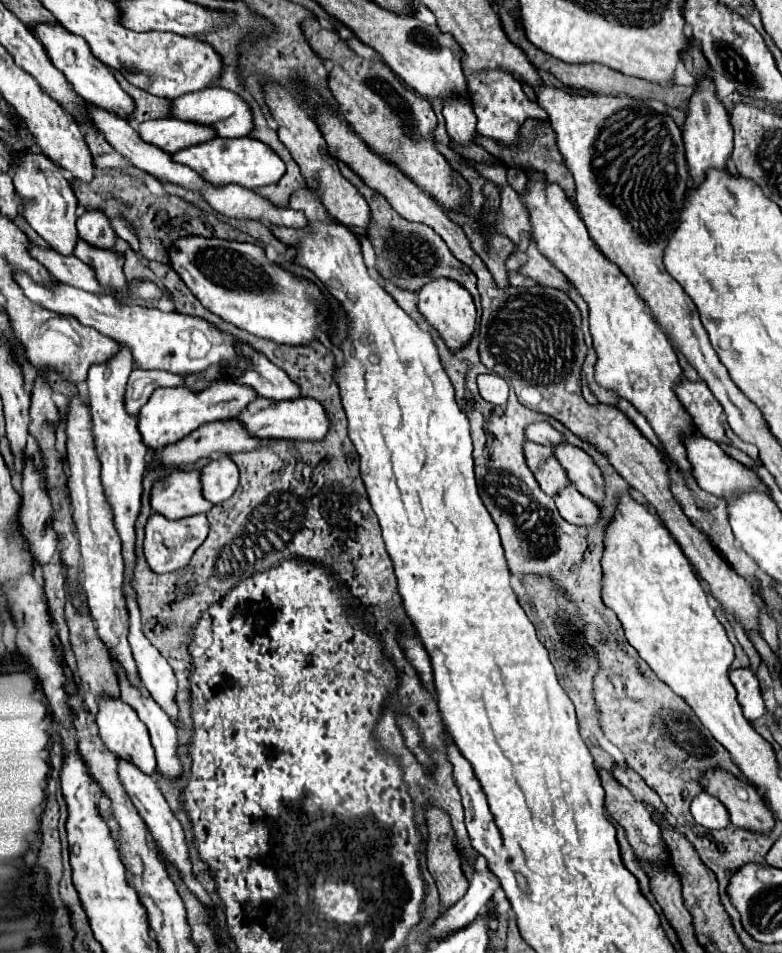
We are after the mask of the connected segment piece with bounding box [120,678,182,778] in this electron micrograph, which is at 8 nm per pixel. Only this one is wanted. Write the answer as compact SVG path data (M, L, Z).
M120 682L120 698L128 702L140 716L140 720L148 726L148 732L152 736L152 746L156 750L156 760L158 760L158 770L170 778L176 778L182 774L180 770L180 760L176 756L176 728L170 722L168 714L152 702L152 696L148 690L140 686L128 686L128 682Z

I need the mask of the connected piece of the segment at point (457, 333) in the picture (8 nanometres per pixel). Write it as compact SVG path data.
M436 278L428 282L428 286L422 286L422 290L418 292L418 310L438 330L438 334L446 340L446 344L452 350L462 348L474 332L474 324L476 324L474 300L468 294L468 290L464 290L460 282L452 282L452 278Z

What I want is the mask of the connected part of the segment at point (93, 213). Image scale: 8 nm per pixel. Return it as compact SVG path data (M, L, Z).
M86 210L78 218L76 228L78 228L78 236L96 248L110 248L116 246L118 242L114 228L110 226L108 218L100 214L100 210Z

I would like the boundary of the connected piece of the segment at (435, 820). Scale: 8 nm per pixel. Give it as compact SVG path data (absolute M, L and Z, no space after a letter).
M430 808L426 812L428 818L428 848L426 848L426 858L428 858L428 870L436 880L438 892L440 892L440 902L444 908L454 906L468 890L468 880L462 872L462 858L460 854L456 854L456 846L452 846L452 842L456 840L452 824L450 824L450 816L438 808Z

